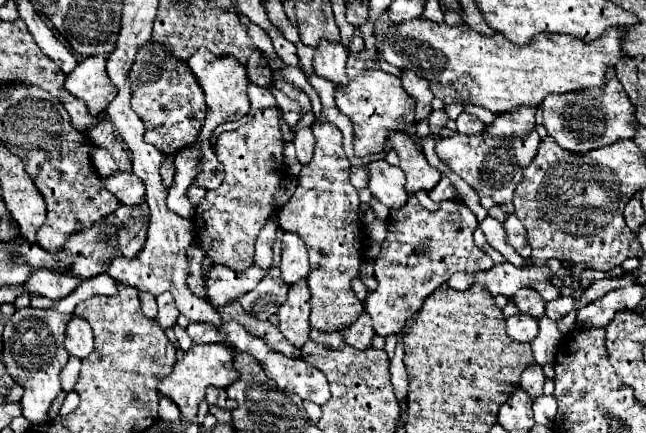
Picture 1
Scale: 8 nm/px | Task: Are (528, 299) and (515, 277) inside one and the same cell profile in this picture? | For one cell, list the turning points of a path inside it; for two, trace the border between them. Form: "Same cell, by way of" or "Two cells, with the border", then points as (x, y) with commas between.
Two cells, with the border (509, 299), (514, 297), (518, 290), (531, 288), (538, 292), (547, 302)

